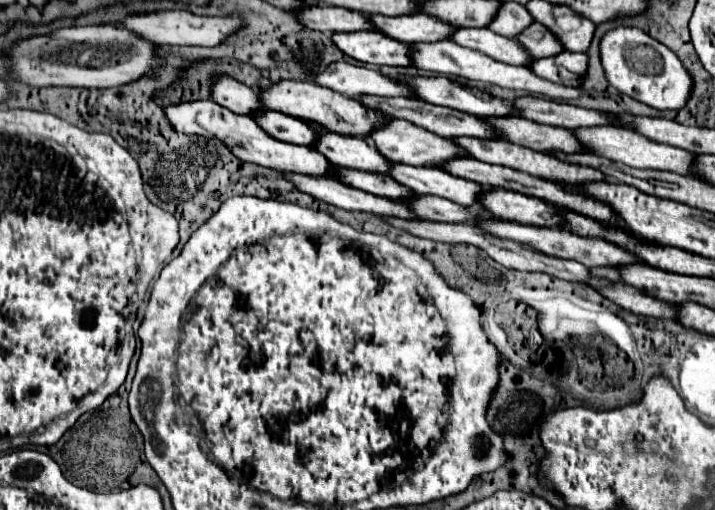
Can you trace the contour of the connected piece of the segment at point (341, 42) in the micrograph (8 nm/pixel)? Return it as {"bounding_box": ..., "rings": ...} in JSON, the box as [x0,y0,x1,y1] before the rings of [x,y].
{"bounding_box":[333,31,411,67],"rings":[[[359,31],[353,35],[333,33],[335,45],[345,51],[345,55],[353,57],[361,63],[371,65],[389,65],[389,67],[409,67],[411,61],[411,45],[391,39],[379,31]]]}

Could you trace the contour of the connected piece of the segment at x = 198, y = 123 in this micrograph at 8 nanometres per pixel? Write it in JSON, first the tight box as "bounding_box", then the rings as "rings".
{"bounding_box":[165,101,337,177],"rings":[[[191,101],[191,103],[181,103],[181,105],[171,105],[171,107],[165,107],[165,113],[171,125],[175,127],[175,131],[221,139],[243,161],[257,163],[261,167],[271,167],[285,173],[299,173],[299,175],[313,175],[313,177],[333,177],[337,171],[337,167],[331,161],[327,161],[319,151],[311,147],[299,147],[299,145],[273,139],[257,125],[255,119],[227,111],[215,101]]]}

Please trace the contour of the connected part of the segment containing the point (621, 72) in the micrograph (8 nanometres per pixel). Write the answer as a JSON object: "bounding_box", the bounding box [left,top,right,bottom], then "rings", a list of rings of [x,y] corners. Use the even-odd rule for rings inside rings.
{"bounding_box":[601,27,693,111],"rings":[[[617,27],[601,39],[601,63],[609,83],[621,93],[659,111],[679,111],[693,95],[693,77],[669,47],[633,27]],[[629,49],[629,59],[627,59]],[[629,61],[629,63],[627,63]]]}

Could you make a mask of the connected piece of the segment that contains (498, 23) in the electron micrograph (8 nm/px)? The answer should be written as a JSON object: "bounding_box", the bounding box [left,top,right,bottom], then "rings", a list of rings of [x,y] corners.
{"bounding_box":[491,3,535,37],"rings":[[[503,3],[503,11],[499,13],[499,19],[491,23],[491,31],[503,35],[503,37],[517,37],[521,35],[535,19],[525,9],[525,5],[519,3]]]}

